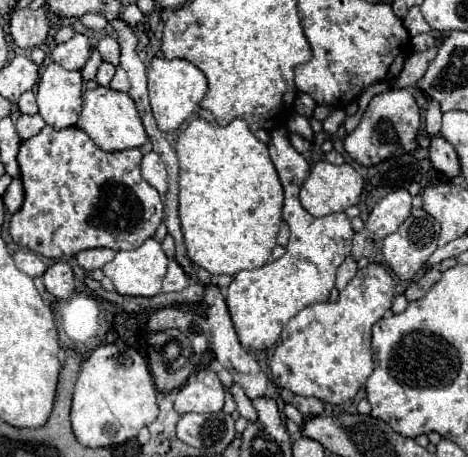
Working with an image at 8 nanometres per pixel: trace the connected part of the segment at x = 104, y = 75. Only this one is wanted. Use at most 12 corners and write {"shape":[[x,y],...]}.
{"shape":[[102,63],[96,75],[96,83],[108,87],[114,71],[114,65]]}

